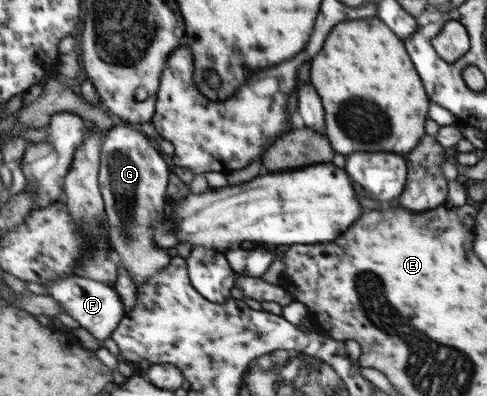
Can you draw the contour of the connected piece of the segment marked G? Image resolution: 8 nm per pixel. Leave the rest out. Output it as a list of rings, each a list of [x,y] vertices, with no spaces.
[[[115,125],[105,131],[100,151],[99,189],[109,217],[110,243],[113,243],[121,266],[129,272],[135,285],[149,281],[172,258],[167,249],[153,243],[149,237],[153,236],[156,223],[160,223],[165,214],[165,199],[169,199],[166,187],[171,171],[169,159],[151,146],[141,132],[124,125]]]

